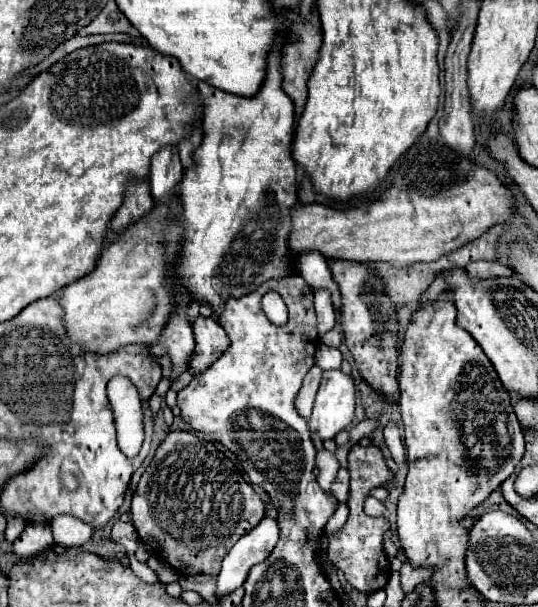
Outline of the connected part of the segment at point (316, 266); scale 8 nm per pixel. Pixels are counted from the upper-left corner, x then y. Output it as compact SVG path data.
M309 253L305 257L299 257L299 261L301 261L301 275L305 277L307 285L311 285L313 289L327 289L331 293L335 311L341 311L339 285L333 281L333 275L325 257L319 257L319 253Z

